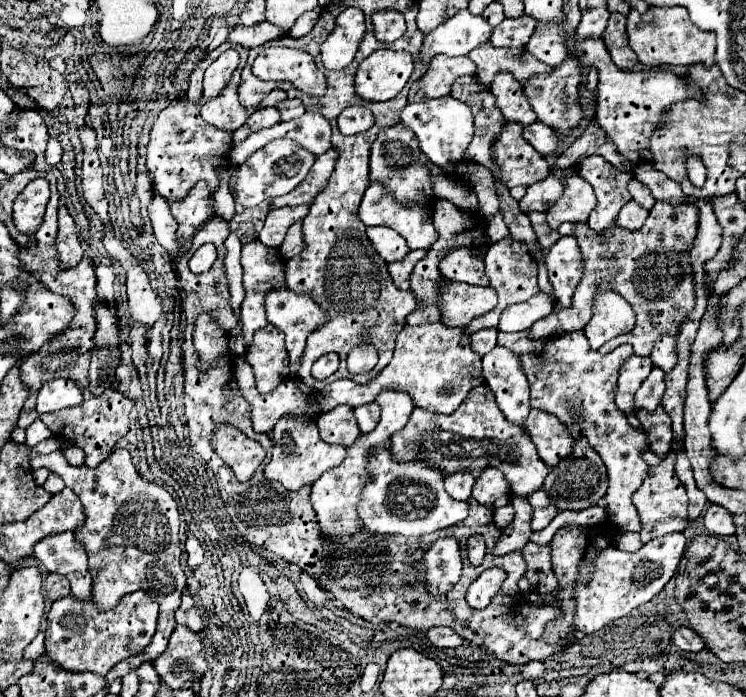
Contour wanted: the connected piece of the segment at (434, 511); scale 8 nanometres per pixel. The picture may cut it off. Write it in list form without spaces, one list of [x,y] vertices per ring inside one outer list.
[[[382,448],[370,458],[368,472],[370,480],[364,486],[358,514],[370,532],[424,536],[440,528],[454,526],[468,516],[470,510],[468,502],[450,498],[444,490],[442,474],[432,466],[416,462],[398,464],[392,460],[390,450]]]

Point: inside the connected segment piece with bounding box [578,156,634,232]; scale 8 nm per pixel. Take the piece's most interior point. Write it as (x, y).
(611, 186)

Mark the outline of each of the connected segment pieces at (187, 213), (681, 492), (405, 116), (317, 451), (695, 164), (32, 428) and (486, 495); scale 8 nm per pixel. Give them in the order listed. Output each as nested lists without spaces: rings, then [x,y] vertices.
[[[200,182],[200,186],[194,186],[192,194],[188,194],[184,202],[170,204],[170,210],[178,220],[178,240],[188,240],[212,216],[212,210],[208,210],[208,188],[204,182]]]
[[[658,464],[650,468],[648,478],[642,482],[640,490],[636,490],[636,494],[632,496],[632,502],[636,504],[642,520],[642,530],[640,530],[642,542],[648,542],[656,536],[664,536],[668,532],[682,532],[688,526],[686,524],[686,508],[688,508],[686,488],[678,480],[672,464]]]
[[[444,96],[438,100],[424,100],[424,102],[416,102],[416,104],[406,104],[404,110],[400,112],[400,122],[416,134],[422,152],[434,164],[442,166],[450,178],[464,182],[462,172],[466,166],[466,148],[474,136],[474,116],[472,116],[472,110],[468,108],[466,102],[452,98],[452,96]]]
[[[282,418],[272,430],[272,440],[274,440],[272,460],[266,464],[264,474],[270,480],[282,482],[288,490],[300,490],[302,486],[314,484],[326,470],[340,466],[342,458],[346,456],[344,446],[326,444],[318,434],[318,426],[310,424],[310,422],[306,424],[306,422]]]
[[[686,158],[686,176],[694,186],[704,186],[706,182],[706,166],[702,158]]]
[[[36,418],[36,420],[26,428],[26,444],[28,444],[28,446],[36,446],[38,442],[42,442],[42,440],[46,440],[46,438],[52,438],[52,432],[48,430],[48,426],[46,426],[40,418]]]
[[[496,468],[484,470],[484,474],[480,476],[480,480],[476,480],[472,490],[472,498],[482,506],[486,506],[488,510],[498,510],[500,506],[508,504],[510,498],[506,494],[508,494],[506,478]]]

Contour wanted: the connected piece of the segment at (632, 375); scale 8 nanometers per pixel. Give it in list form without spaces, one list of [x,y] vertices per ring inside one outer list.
[[[632,354],[624,366],[620,366],[618,376],[618,392],[616,392],[616,406],[628,414],[634,412],[634,392],[638,390],[640,382],[650,374],[652,360],[648,356],[636,356]]]

